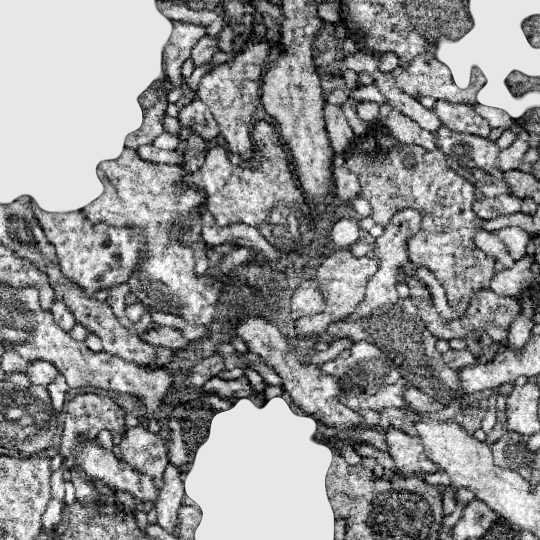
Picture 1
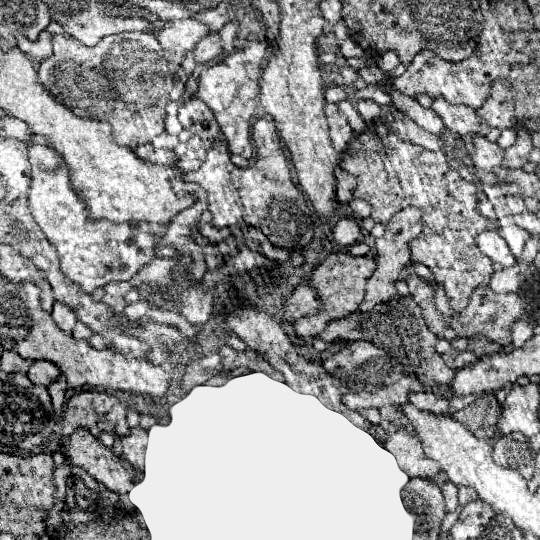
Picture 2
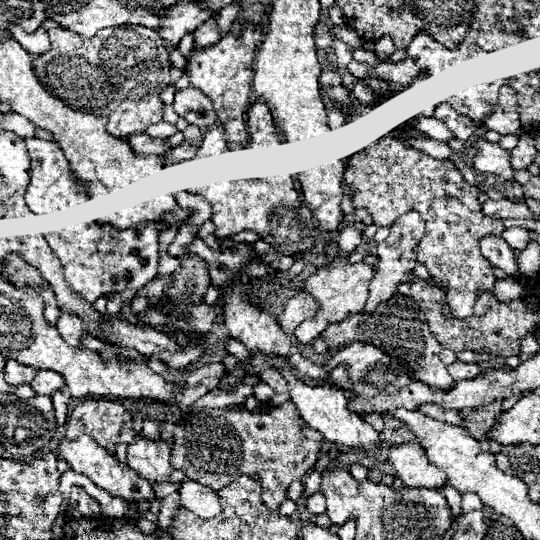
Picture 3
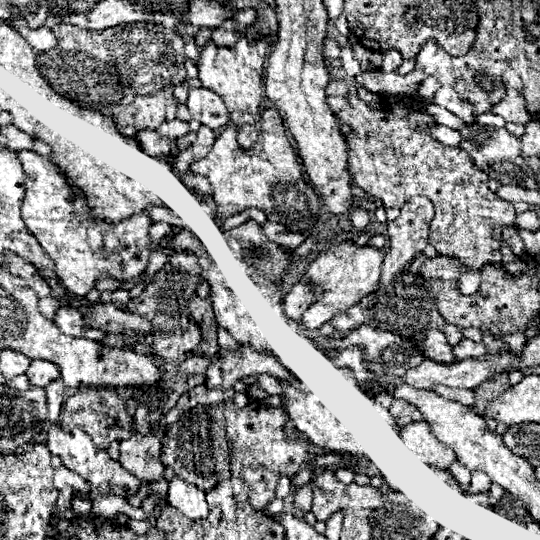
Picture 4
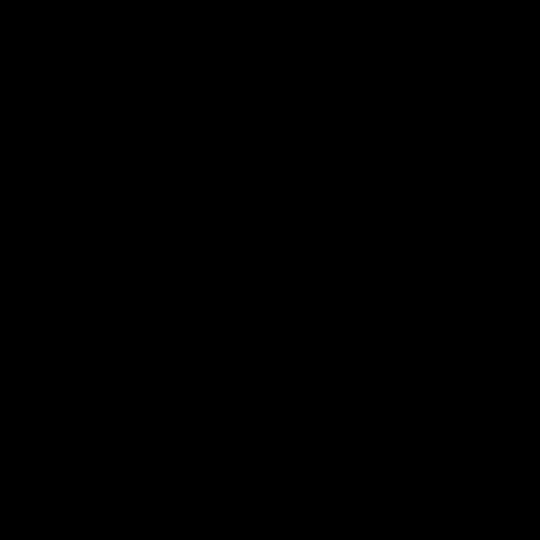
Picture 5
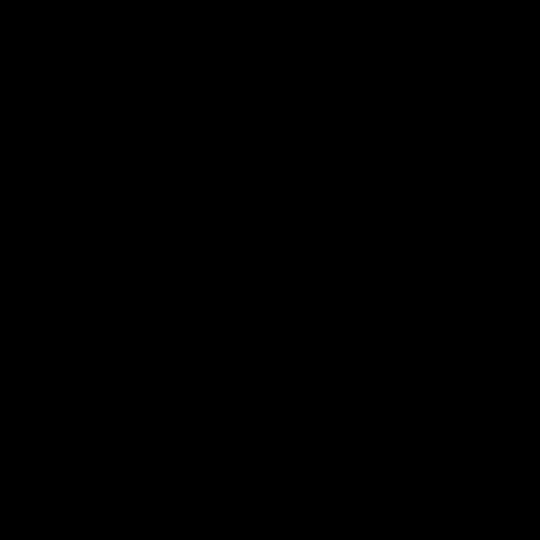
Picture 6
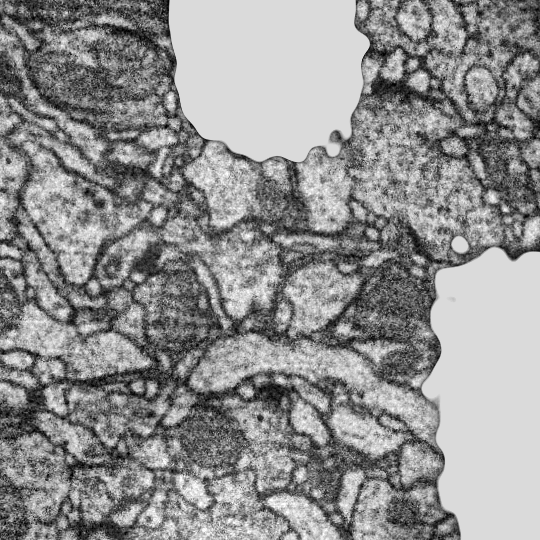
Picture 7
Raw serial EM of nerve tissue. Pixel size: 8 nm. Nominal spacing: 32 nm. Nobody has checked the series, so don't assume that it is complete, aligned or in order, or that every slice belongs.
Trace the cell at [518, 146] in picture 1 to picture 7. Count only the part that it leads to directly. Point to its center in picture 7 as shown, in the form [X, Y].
[537, 153]

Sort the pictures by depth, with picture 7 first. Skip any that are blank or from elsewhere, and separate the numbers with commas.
7, 4, 3, 2, 1

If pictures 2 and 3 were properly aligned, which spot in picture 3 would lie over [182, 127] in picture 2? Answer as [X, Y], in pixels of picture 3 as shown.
[178, 116]

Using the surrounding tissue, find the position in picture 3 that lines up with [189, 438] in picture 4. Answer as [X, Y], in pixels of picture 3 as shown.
[198, 440]

